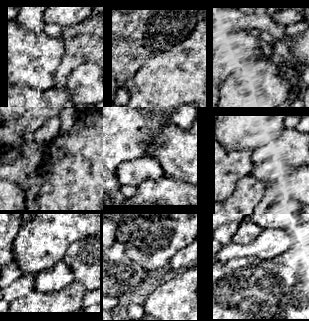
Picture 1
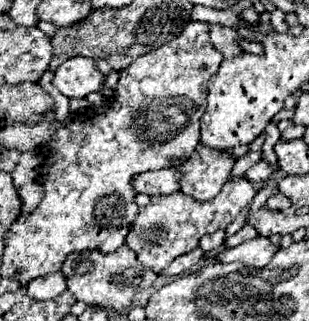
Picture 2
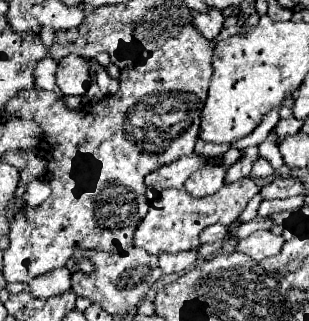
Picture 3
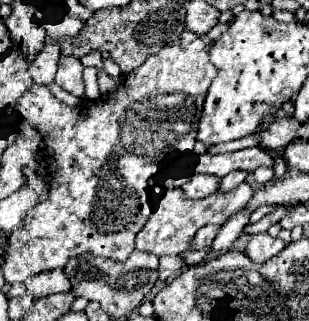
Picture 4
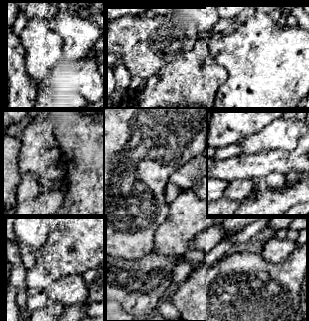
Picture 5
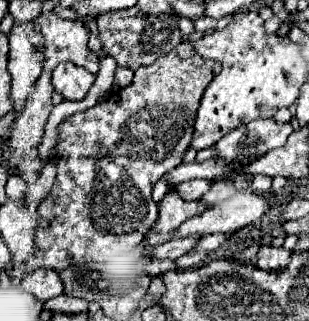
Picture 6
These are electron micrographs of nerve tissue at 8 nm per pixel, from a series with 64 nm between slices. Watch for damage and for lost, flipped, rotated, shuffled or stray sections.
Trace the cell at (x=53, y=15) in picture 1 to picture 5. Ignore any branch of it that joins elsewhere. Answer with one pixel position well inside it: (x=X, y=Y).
(x=78, y=36)

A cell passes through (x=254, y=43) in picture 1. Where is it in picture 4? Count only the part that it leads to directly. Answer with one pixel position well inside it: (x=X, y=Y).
(x=200, y=17)

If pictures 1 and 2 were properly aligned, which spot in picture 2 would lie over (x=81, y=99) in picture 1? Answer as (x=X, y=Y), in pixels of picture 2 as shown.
(x=71, y=92)

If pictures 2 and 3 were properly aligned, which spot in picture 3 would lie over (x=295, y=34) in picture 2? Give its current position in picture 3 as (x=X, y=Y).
(x=293, y=24)

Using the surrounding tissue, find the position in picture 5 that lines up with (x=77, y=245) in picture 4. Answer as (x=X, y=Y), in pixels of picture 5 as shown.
(x=98, y=249)

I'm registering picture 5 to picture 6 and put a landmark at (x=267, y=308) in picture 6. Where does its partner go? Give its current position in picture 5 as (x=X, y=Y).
(x=279, y=307)

